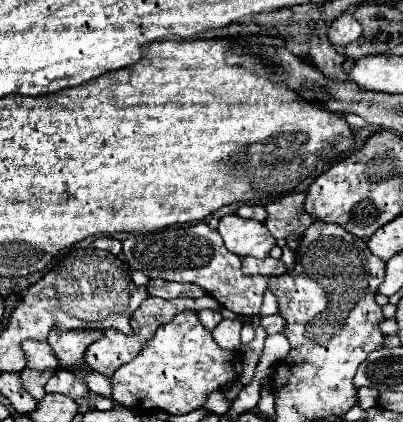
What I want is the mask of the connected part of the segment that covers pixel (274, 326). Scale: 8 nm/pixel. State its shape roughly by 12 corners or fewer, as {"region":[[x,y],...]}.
{"region":[[265,316],[261,326],[271,332],[281,332],[285,328],[285,318]]}

